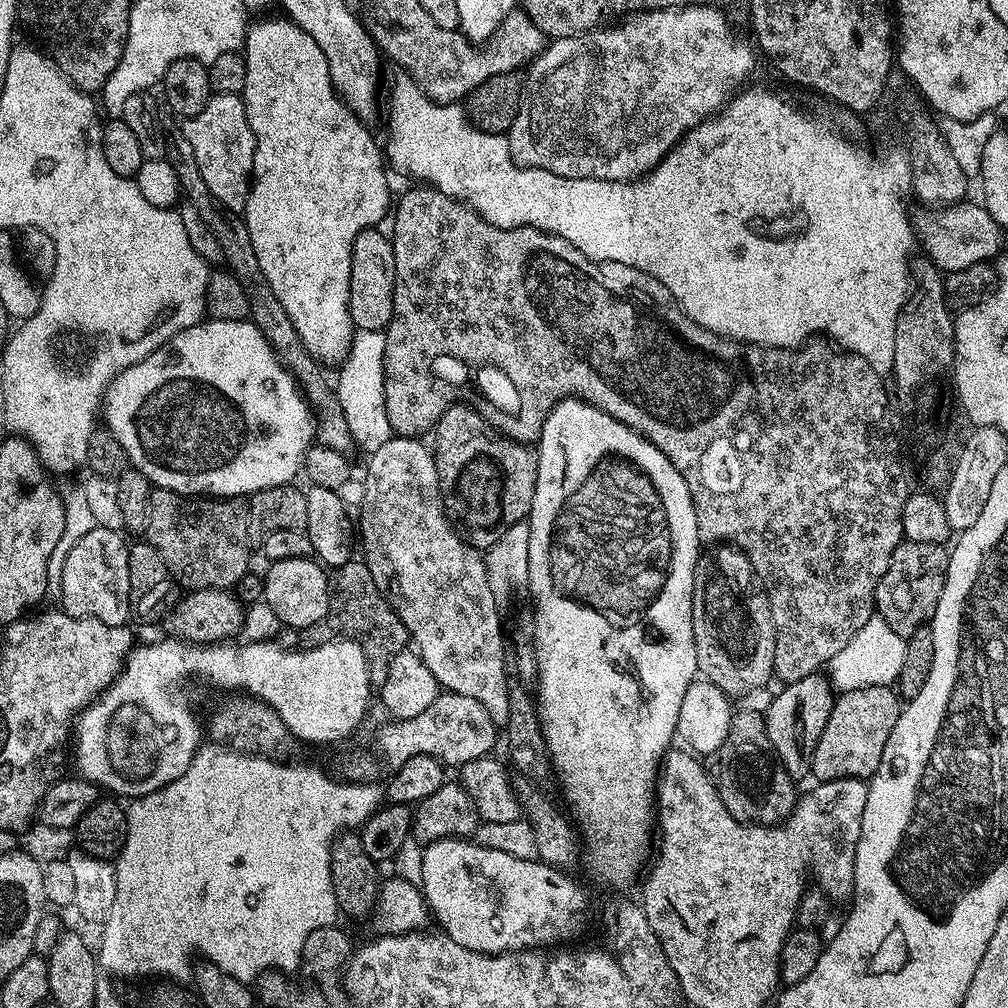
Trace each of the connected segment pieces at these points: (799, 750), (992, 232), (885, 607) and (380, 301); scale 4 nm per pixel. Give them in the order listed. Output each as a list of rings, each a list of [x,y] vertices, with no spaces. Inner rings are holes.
[[[817,674],[802,678],[793,684],[784,684],[781,692],[777,691],[773,695],[768,711],[763,713],[771,751],[775,755],[777,752],[788,764],[802,759],[803,756],[805,759],[811,753],[830,716],[834,690],[829,681],[825,677],[823,680],[822,677],[823,675]]]
[[[968,203],[949,204],[925,211],[928,213],[920,221],[915,221],[919,247],[920,244],[924,247],[923,255],[931,260],[941,273],[966,270],[966,266],[995,261],[1005,247],[1005,233],[1000,224],[994,222],[983,203]]]
[[[904,540],[896,547],[890,558],[890,566],[886,566],[886,574],[882,574],[876,587],[874,605],[875,611],[890,626],[890,630],[907,634],[931,621],[948,573],[949,555],[949,549],[944,544]]]
[[[377,227],[364,228],[354,238],[350,262],[350,298],[348,309],[353,329],[361,332],[384,332],[394,310],[394,250],[391,240],[379,233]]]

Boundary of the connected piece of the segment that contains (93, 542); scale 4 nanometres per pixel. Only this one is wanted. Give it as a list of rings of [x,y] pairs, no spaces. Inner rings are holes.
[[[95,526],[89,527],[89,532],[84,532],[72,544],[72,549],[62,556],[64,565],[60,571],[60,579],[58,587],[60,587],[60,604],[59,607],[63,611],[70,613],[74,618],[94,618],[98,622],[106,622],[106,626],[125,626],[129,623],[128,612],[133,611],[132,603],[130,602],[130,558],[128,557],[128,549],[130,547],[129,541],[123,540],[123,535],[120,532],[115,532],[109,528],[98,528]]]

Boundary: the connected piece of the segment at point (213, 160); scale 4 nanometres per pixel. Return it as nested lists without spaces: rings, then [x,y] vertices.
[[[212,95],[198,115],[187,117],[182,127],[186,138],[190,138],[190,147],[198,158],[198,170],[202,170],[206,186],[210,186],[210,194],[214,194],[214,198],[218,198],[218,202],[231,212],[243,213],[252,182],[256,149],[256,139],[246,118],[243,95]]]

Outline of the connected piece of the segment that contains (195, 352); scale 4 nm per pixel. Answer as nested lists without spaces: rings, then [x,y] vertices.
[[[205,318],[200,323],[190,326],[186,330],[182,330],[174,338],[170,338],[158,350],[154,350],[154,354],[150,354],[146,358],[142,358],[142,362],[138,362],[134,366],[130,366],[126,370],[116,375],[112,380],[112,384],[108,387],[106,393],[106,403],[102,408],[103,415],[108,415],[106,427],[109,432],[114,434],[114,438],[118,438],[118,442],[122,442],[122,450],[126,450],[128,455],[128,463],[131,467],[137,468],[142,474],[146,474],[146,478],[157,488],[165,488],[171,492],[181,492],[183,496],[199,496],[201,498],[248,498],[254,492],[261,492],[267,488],[274,486],[282,486],[283,484],[291,484],[297,478],[296,475],[301,475],[302,465],[304,463],[304,456],[309,448],[314,444],[314,412],[310,407],[296,377],[289,369],[281,364],[280,359],[277,358],[275,350],[268,345],[268,339],[262,334],[262,330],[258,330],[258,326],[253,324],[251,319],[247,320],[214,320]]]

